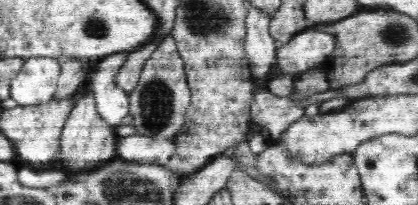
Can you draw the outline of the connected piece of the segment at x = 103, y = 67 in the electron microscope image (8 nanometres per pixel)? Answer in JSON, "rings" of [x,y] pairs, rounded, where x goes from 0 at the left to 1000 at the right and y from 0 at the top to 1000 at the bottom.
{"rings":[[[304,254],[270,259],[234,288],[213,395],[230,493],[232,551],[266,620],[266,634],[287,615],[294,571],[309,561],[306,454],[278,400],[304,263]]]}

